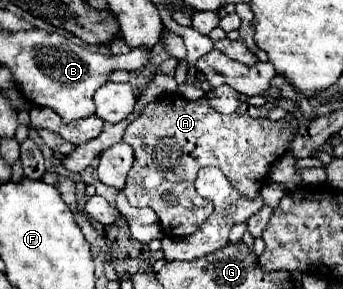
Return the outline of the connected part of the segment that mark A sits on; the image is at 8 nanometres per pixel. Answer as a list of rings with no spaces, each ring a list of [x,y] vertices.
[[[171,95],[151,103],[129,123],[123,137],[135,151],[135,163],[123,193],[133,207],[151,207],[159,215],[167,237],[187,237],[213,213],[213,203],[195,191],[197,171],[213,165],[229,177],[229,183],[243,197],[259,197],[271,165],[289,149],[289,141],[297,131],[297,119],[287,117],[271,121],[239,113],[221,115],[209,105],[207,97],[189,101],[181,95]]]

